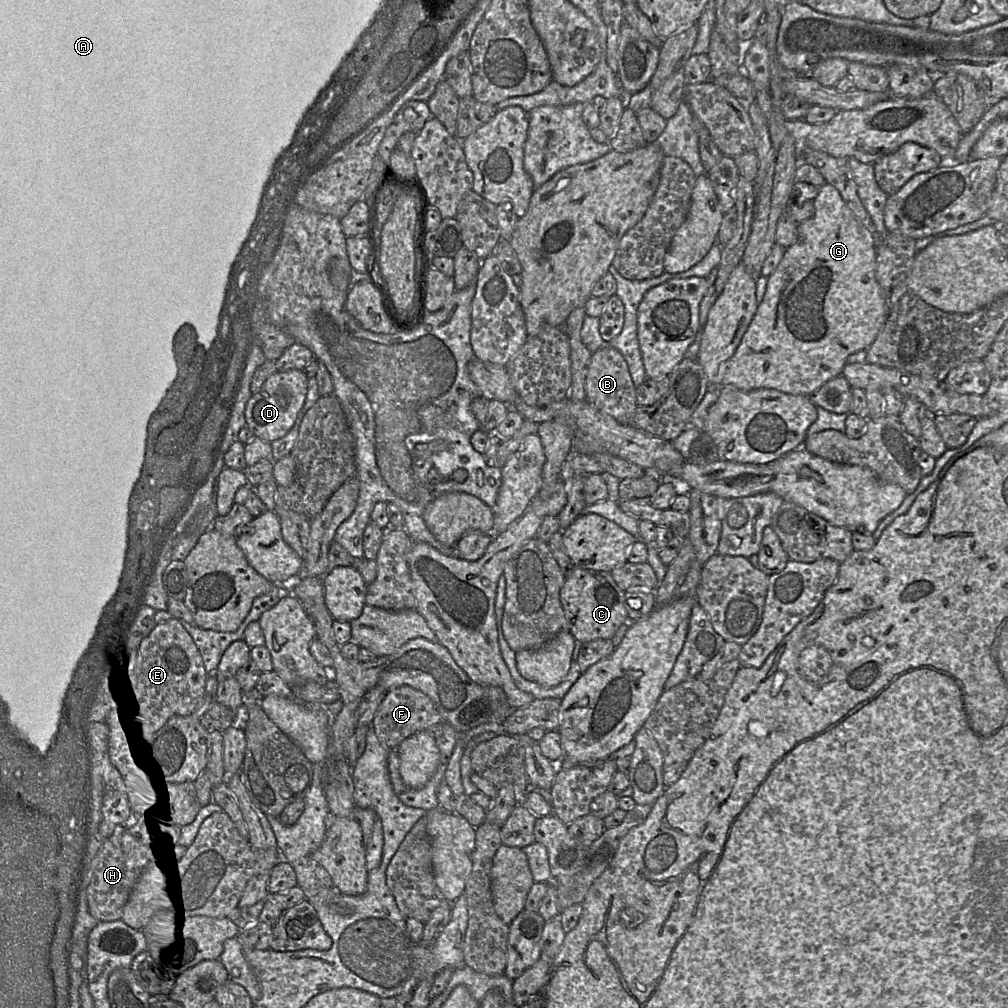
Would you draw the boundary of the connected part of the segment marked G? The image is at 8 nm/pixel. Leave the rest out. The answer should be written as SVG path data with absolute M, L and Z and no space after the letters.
M826 181L813 202L815 208L814 215L797 225L798 237L796 243L786 249L781 262L769 276L762 302L758 305L757 311L735 353L725 362L725 373L721 386L733 385L743 391L769 388L786 394L808 396L829 380L840 376L844 366L847 364L848 356L860 350L867 350L883 328L890 309L886 304L883 291L875 277L877 239L867 229L862 228L839 191Z

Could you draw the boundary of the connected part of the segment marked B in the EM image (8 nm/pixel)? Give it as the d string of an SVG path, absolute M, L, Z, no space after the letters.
M605 345L592 354L585 378L586 401L604 414L623 425L632 425L637 410L636 386L632 381L623 355L615 348Z

